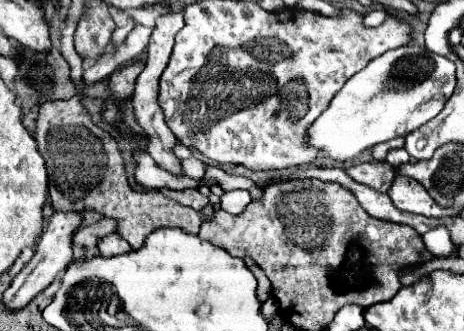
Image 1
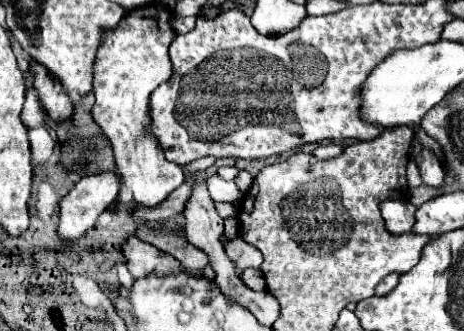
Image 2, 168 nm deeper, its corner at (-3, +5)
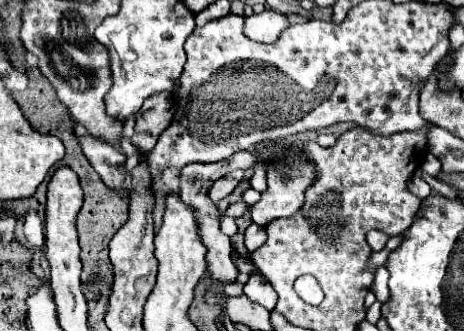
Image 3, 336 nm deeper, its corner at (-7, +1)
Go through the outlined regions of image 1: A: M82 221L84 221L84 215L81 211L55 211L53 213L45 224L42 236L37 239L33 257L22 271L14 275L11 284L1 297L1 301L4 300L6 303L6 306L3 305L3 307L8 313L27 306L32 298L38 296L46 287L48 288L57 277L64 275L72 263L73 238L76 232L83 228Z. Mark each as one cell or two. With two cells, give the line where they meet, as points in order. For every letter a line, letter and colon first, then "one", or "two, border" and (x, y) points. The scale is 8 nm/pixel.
A: one

